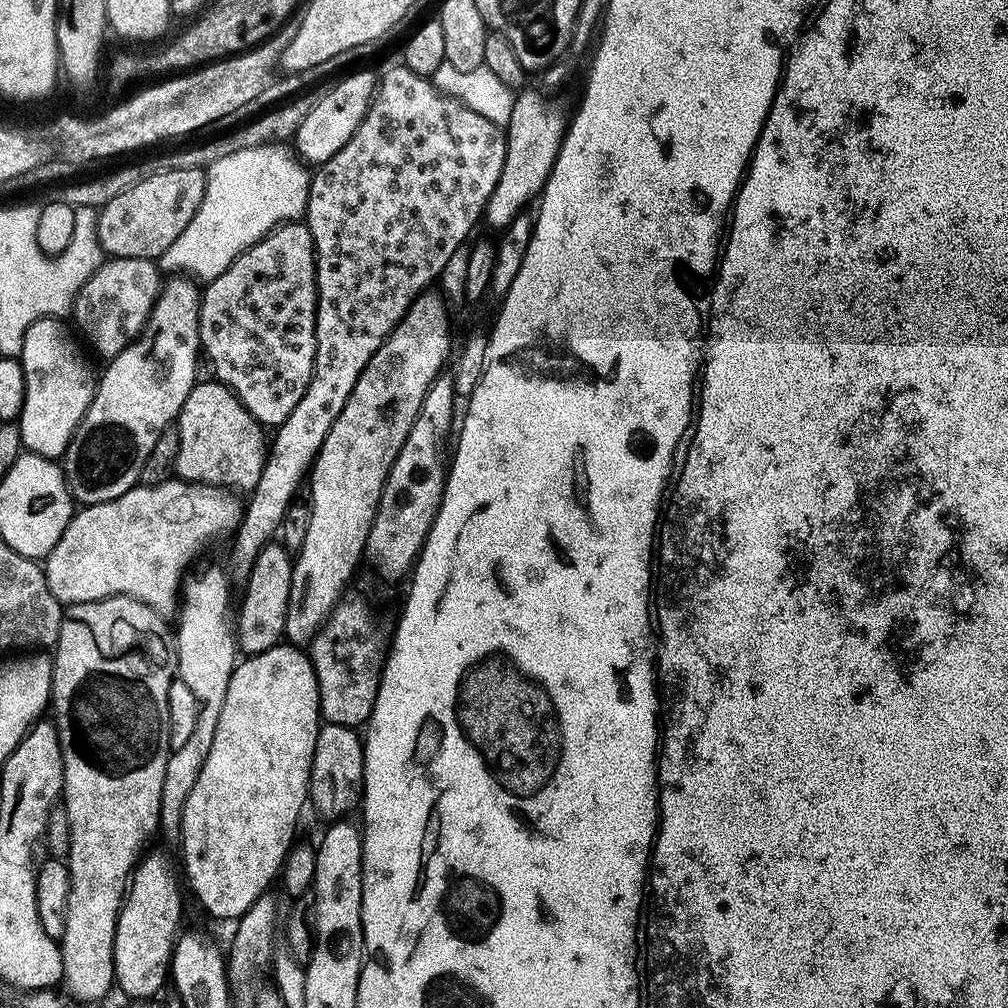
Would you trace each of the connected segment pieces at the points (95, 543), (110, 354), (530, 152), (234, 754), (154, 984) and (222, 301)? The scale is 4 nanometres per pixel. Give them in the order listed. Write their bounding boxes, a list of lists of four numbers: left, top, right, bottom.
[[43,478,242,618],[71,258,162,361],[483,90,566,230],[182,642,322,922],[114,852,181,1002],[200,222,316,426]]

